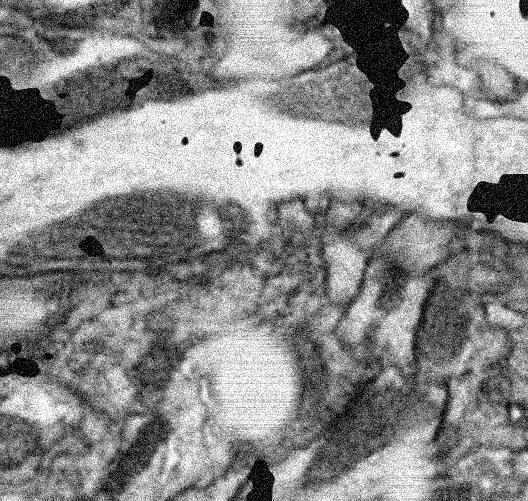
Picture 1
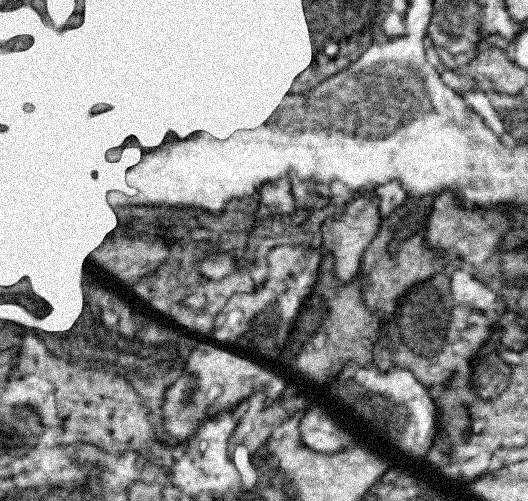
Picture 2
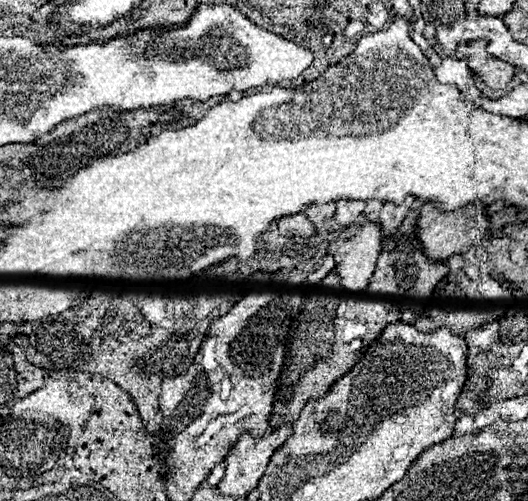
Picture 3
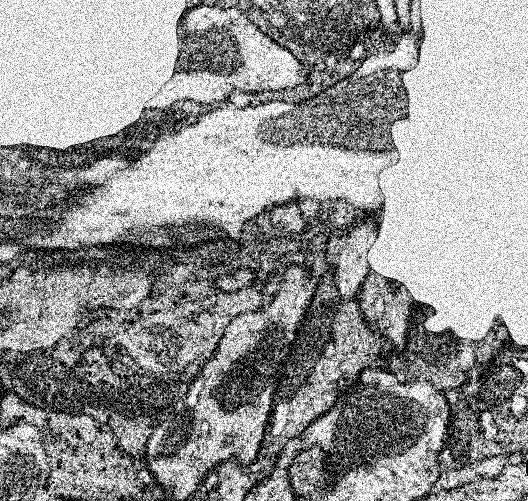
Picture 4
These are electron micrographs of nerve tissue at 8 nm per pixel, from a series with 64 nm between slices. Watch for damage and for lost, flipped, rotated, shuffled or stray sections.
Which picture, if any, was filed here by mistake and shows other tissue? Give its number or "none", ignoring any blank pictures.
none

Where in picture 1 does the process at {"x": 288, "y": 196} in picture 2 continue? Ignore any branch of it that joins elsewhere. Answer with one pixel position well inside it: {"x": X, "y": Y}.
{"x": 292, "y": 215}

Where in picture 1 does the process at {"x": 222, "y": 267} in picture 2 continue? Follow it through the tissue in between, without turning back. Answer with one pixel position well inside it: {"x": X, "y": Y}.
{"x": 265, "y": 265}

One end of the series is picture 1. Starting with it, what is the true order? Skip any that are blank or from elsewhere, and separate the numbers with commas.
1, 3, 4, 2

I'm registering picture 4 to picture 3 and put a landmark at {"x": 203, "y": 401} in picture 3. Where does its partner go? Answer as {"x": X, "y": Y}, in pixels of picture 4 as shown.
{"x": 181, "y": 441}

